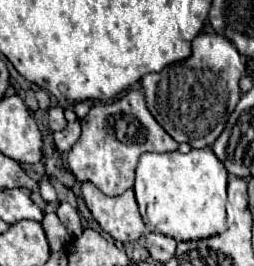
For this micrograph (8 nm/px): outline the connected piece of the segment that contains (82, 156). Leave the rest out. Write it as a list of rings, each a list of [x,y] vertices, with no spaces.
[[[129,91],[113,103],[93,105],[89,115],[81,119],[83,133],[77,143],[71,147],[67,163],[77,177],[77,181],[91,181],[105,195],[121,195],[135,181],[135,167],[143,153],[155,151],[175,151],[179,145],[171,141],[171,135],[153,119],[145,105],[145,97],[141,91]]]

